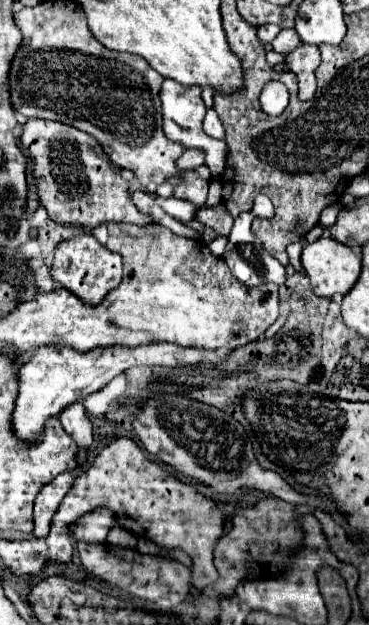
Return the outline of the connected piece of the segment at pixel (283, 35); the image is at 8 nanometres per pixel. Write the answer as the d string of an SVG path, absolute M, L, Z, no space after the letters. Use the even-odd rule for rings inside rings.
M282 29L278 33L278 37L272 41L272 49L280 55L288 55L292 53L296 47L300 47L304 41L300 39L300 35L296 33L296 29Z

